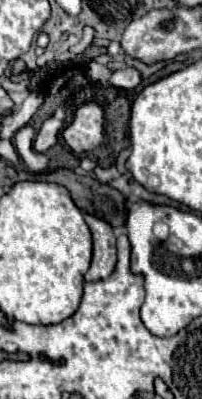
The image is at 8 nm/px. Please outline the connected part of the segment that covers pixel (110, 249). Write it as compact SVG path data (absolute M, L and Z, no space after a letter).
M86 215L86 223L92 231L94 237L94 255L92 255L92 265L84 279L88 283L102 281L110 277L116 265L116 237L112 233L112 227L104 223L102 219L96 219L92 215Z

